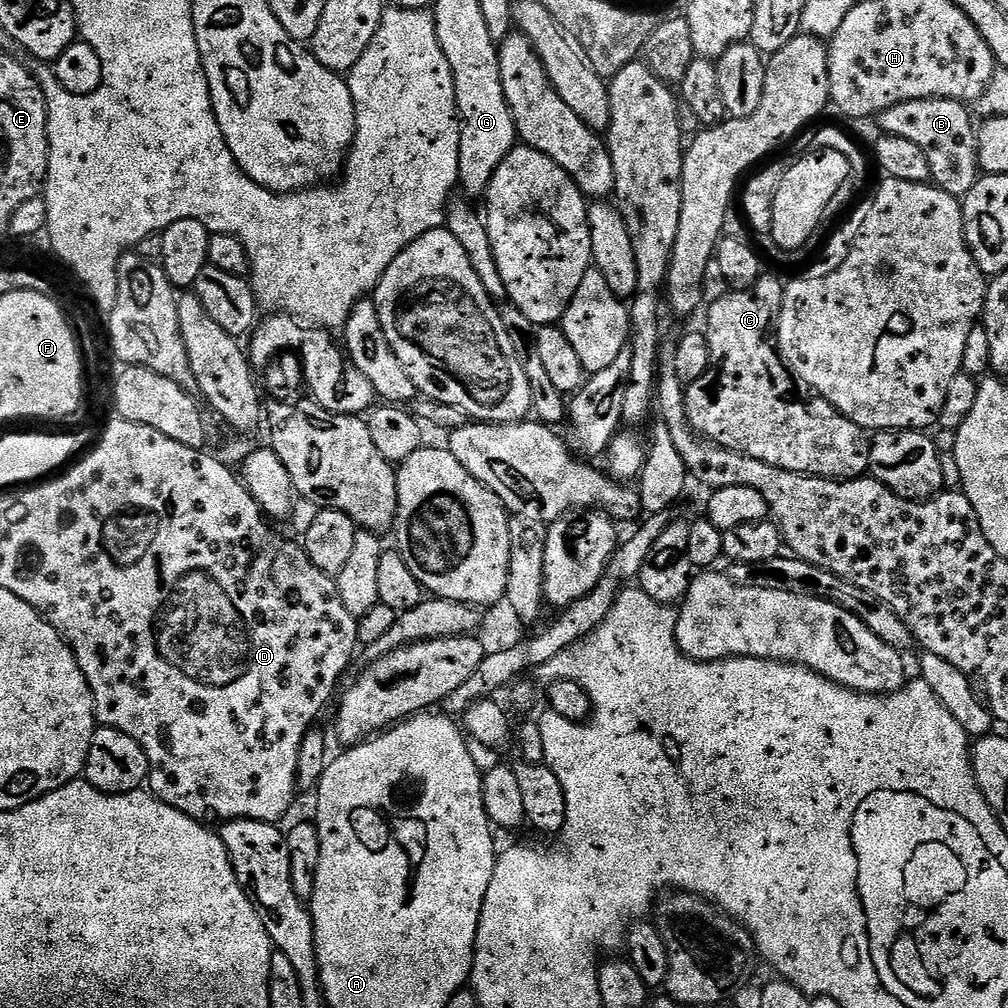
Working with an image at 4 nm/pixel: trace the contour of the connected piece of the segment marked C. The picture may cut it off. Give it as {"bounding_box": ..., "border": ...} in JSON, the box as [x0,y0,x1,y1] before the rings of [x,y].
{"bounding_box":[684,275,872,480],"border":[[[761,275],[753,288],[728,290],[708,308],[706,335],[710,346],[710,366],[702,378],[687,385],[684,393],[684,409],[688,427],[720,448],[740,452],[743,456],[766,462],[787,472],[798,472],[802,476],[821,476],[824,480],[859,480],[870,472],[870,450],[872,440],[869,433],[846,418],[827,400],[812,398],[807,404],[796,400],[792,393],[794,377],[780,358],[776,347],[776,327],[782,314],[784,301],[783,279]]]}

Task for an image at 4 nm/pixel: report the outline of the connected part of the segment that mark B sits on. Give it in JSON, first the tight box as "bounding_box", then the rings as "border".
{"bounding_box":[879,100,982,198],"border":[[[911,100],[881,112],[879,131],[906,138],[906,142],[914,142],[914,146],[922,146],[930,162],[931,183],[946,194],[963,198],[982,175],[978,128],[972,125],[968,108],[967,103],[959,100]]]}

